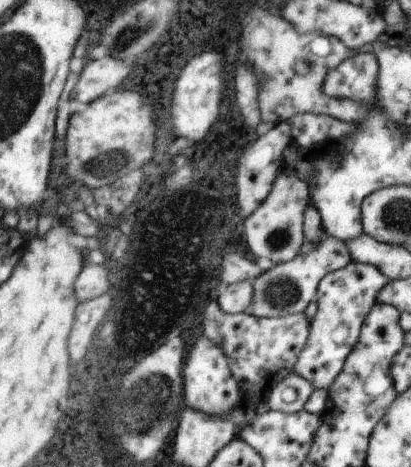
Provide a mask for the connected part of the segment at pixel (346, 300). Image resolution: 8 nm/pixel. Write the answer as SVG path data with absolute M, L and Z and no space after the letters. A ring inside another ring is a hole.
M350 261L340 271L328 273L322 279L320 291L318 291L318 311L310 325L310 335L306 339L306 345L302 349L302 355L298 359L298 365L294 367L294 375L304 377L308 383L312 383L314 389L328 389L338 373L344 367L346 357L350 355L352 347L356 345L362 323L370 315L372 307L378 305L378 293L388 285L388 277L380 273L374 265L366 263L354 263Z

